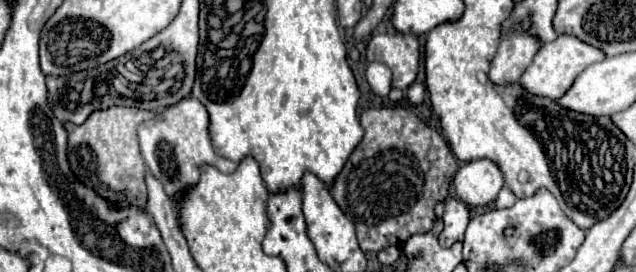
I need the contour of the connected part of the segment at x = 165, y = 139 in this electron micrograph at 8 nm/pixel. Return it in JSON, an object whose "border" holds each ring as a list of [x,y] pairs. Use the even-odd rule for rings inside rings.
{"border":[[[194,97],[182,99],[180,103],[164,109],[160,115],[156,115],[156,119],[142,123],[138,127],[138,139],[140,139],[142,157],[148,165],[148,169],[152,171],[152,175],[156,175],[156,179],[160,179],[160,183],[164,183],[164,191],[168,191],[168,197],[174,203],[174,209],[180,207],[178,195],[184,195],[186,191],[196,187],[202,165],[212,165],[222,173],[232,173],[238,167],[234,161],[228,161],[214,153],[212,141],[210,141],[210,131],[208,131],[208,111]],[[162,143],[170,145],[170,149],[172,149],[172,153],[168,153],[168,161],[166,161],[166,157],[162,157],[158,153],[158,147]]]}

